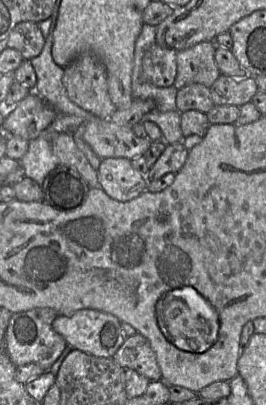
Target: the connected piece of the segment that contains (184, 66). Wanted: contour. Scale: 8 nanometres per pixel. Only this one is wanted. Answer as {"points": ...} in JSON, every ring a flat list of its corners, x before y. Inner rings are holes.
{"points":[[201,42,177,52,177,75,174,86,179,90,187,85,199,83,207,87,221,75,215,61,216,44]]}

